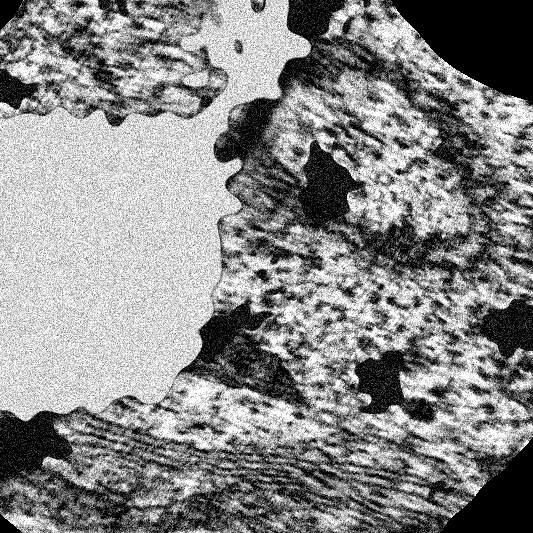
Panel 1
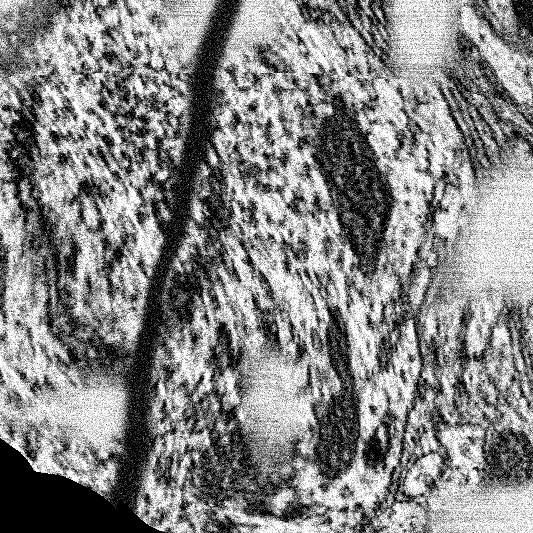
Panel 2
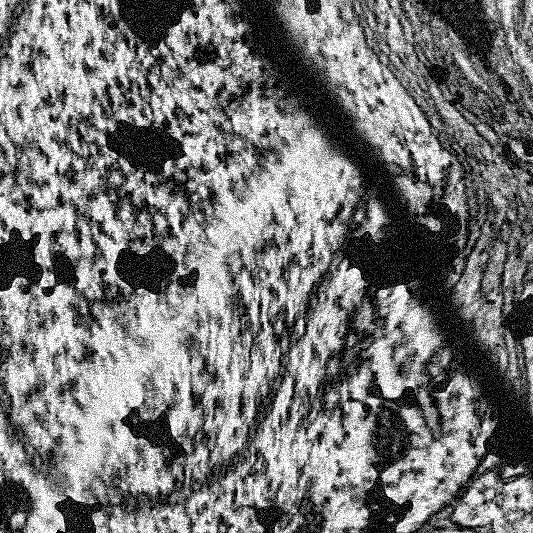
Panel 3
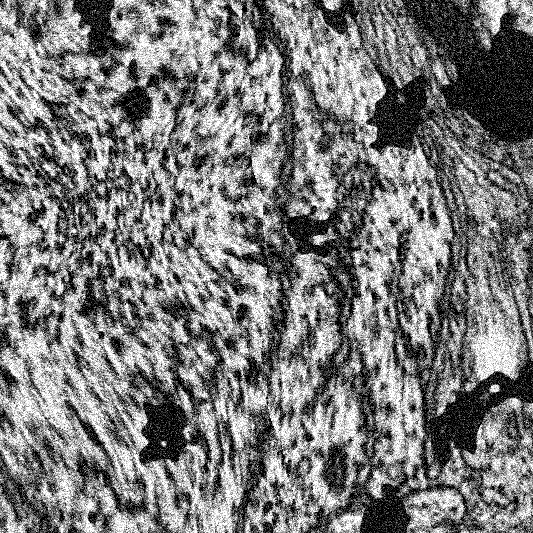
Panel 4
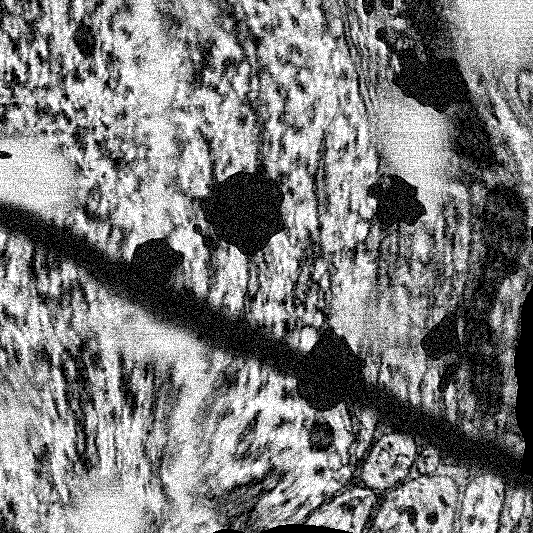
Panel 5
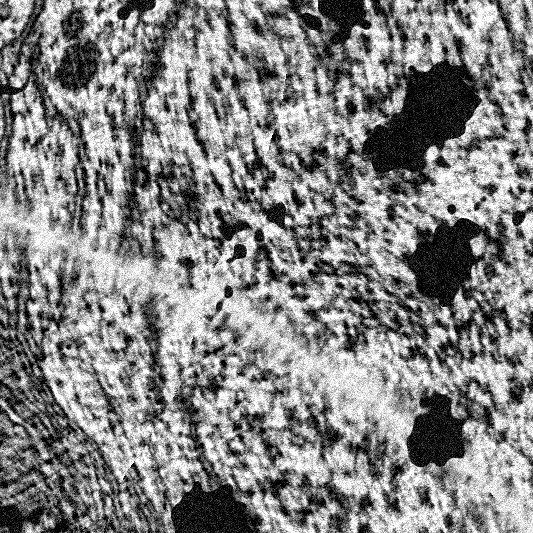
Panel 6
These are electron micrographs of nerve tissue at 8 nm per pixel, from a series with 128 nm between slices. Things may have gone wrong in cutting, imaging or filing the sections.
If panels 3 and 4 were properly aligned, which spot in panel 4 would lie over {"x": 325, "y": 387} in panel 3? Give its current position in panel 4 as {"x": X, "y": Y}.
{"x": 294, "y": 400}

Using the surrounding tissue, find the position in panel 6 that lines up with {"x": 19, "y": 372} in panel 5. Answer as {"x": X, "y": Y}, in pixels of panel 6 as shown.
{"x": 396, "y": 94}

